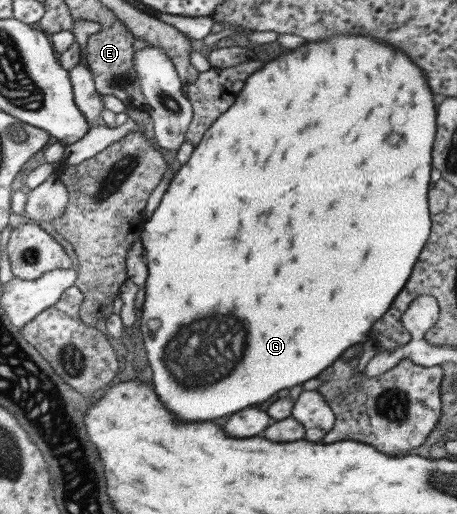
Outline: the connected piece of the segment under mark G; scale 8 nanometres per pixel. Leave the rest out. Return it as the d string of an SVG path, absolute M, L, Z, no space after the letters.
M330 34L320 40L304 42L297 48L289 49L288 53L263 62L259 70L244 80L233 105L203 133L187 162L173 174L160 203L137 235L145 250L143 257L148 267L147 278L141 286L144 300L139 322L143 346L152 372L152 384L157 384L161 402L178 421L219 422L241 408L261 404L279 390L316 378L345 349L370 336L372 324L384 315L407 282L431 230L427 193L435 136L434 98L422 70L404 52L396 48L392 50L386 42L362 34Z

